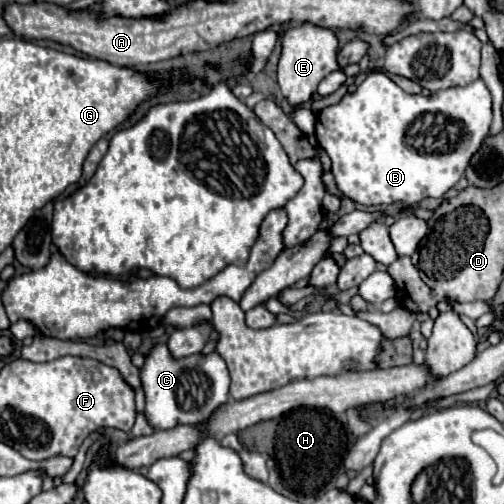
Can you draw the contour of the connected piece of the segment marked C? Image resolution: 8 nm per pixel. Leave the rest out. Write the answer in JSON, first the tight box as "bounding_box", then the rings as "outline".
{"bounding_box":[140,343,228,429],"outline":[[[156,343],[140,367],[140,379],[146,395],[146,417],[154,429],[172,429],[174,425],[182,425],[182,421],[202,421],[206,413],[214,413],[222,401],[228,401],[228,369],[224,359],[212,351],[210,355],[190,355],[176,359],[170,355],[166,343]]]}

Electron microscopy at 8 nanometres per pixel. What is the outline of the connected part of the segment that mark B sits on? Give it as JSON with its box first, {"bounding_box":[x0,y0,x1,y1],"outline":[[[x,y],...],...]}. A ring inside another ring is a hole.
{"bounding_box":[316,71,492,207],"outline":[[[374,71],[354,93],[346,93],[340,103],[324,107],[316,115],[316,139],[332,161],[332,173],[344,197],[366,207],[394,201],[414,205],[426,197],[444,197],[444,193],[458,183],[470,157],[478,151],[478,145],[482,145],[482,137],[490,131],[490,123],[492,99],[482,79],[474,81],[474,85],[424,97],[404,93],[386,73]]]}

